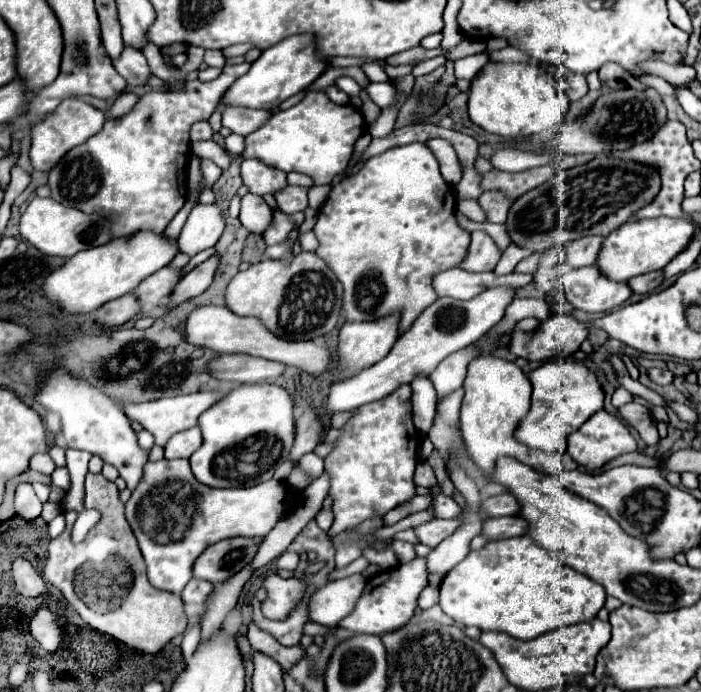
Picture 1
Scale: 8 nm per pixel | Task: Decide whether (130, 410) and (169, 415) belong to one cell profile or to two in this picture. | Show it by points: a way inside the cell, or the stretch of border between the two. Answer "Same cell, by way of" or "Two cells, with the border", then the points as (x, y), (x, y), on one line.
Same cell, by way of (149, 418)

